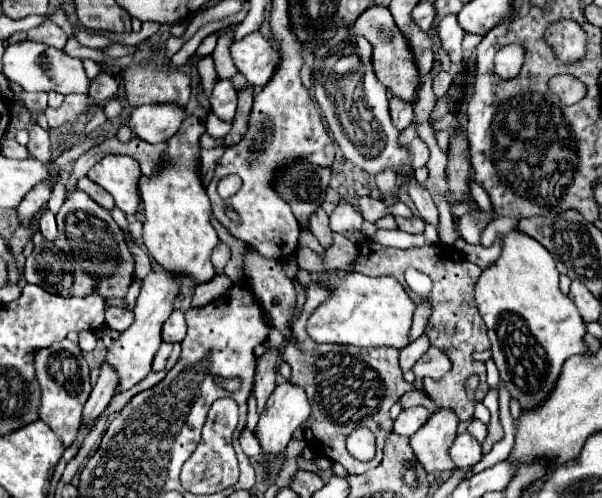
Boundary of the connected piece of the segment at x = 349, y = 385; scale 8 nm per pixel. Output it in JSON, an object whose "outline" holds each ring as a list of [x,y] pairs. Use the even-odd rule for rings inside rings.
{"outline":[[[297,319],[291,327],[295,343],[287,343],[283,351],[283,361],[293,369],[293,381],[307,391],[311,403],[311,417],[303,423],[303,437],[309,449],[317,457],[327,457],[339,461],[347,473],[363,473],[381,461],[381,447],[393,429],[389,419],[389,409],[399,397],[413,389],[405,383],[399,369],[399,349],[393,347],[343,347],[343,345],[319,345],[305,333],[305,321]],[[367,427],[377,439],[377,455],[371,461],[359,461],[347,451],[347,437],[357,429]]]}

